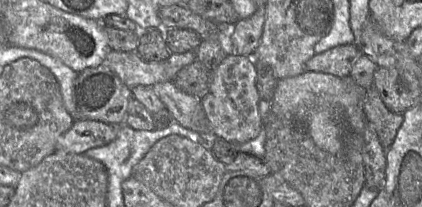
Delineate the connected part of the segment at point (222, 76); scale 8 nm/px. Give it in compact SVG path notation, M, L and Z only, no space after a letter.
M228 53L212 71L209 92L201 98L210 134L230 143L245 143L256 138L262 129L259 101L255 61L251 56Z

